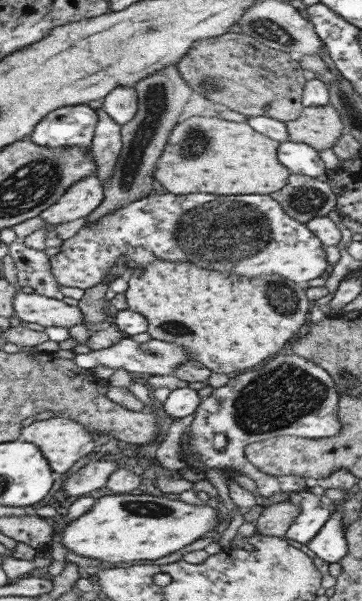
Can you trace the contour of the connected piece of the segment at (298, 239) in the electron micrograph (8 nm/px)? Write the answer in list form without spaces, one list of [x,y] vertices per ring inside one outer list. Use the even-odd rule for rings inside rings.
[[[171,192],[162,195],[152,195],[141,201],[136,201],[130,205],[124,205],[123,208],[116,209],[114,213],[110,213],[106,217],[102,217],[100,221],[96,223],[90,223],[90,225],[83,226],[78,233],[74,234],[62,242],[60,247],[60,253],[51,257],[52,273],[58,280],[58,283],[63,287],[77,287],[78,289],[90,289],[96,287],[102,280],[106,279],[110,267],[116,265],[116,261],[120,259],[120,255],[124,255],[126,260],[127,273],[125,278],[129,277],[129,274],[134,272],[134,268],[148,267],[148,264],[156,263],[156,260],[168,260],[172,262],[192,262],[206,267],[206,269],[218,269],[218,271],[232,271],[236,275],[244,275],[248,277],[264,276],[268,274],[274,274],[282,276],[285,280],[291,281],[294,284],[305,285],[310,279],[316,279],[324,273],[326,269],[327,261],[325,259],[324,246],[318,238],[310,233],[310,230],[299,221],[288,217],[284,213],[283,208],[275,201],[274,198],[270,198],[268,194],[249,194],[249,195],[219,195],[208,193],[194,193],[189,195],[175,195]]]

